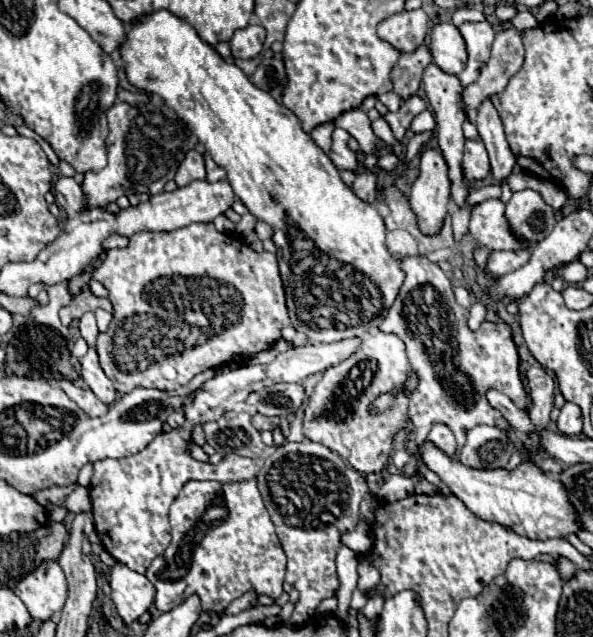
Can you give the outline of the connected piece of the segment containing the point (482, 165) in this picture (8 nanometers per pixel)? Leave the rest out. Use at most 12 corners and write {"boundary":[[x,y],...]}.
{"boundary":[[467,140],[465,180],[489,174],[489,156],[481,140]]}

